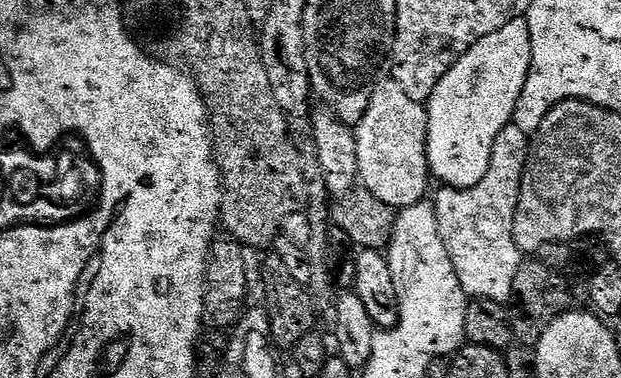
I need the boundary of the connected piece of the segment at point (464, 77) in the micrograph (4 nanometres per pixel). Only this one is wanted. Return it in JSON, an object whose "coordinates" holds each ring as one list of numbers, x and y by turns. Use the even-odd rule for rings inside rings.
{"coordinates":[[526,19,509,21,501,30,481,38,465,55,437,82,430,100,426,101,427,110,427,165,431,168,432,177,440,185,449,188,472,188,485,178,491,165,493,146,497,142,497,134,512,123,517,110,517,102,521,98,521,90,525,90,527,75,531,69,531,39]]}

